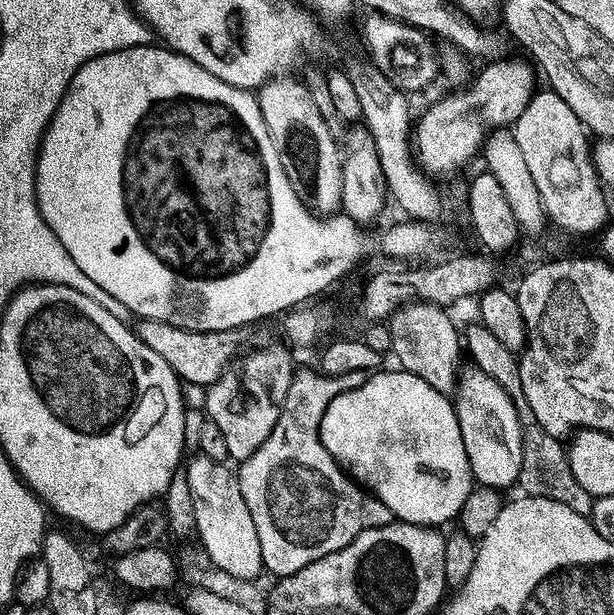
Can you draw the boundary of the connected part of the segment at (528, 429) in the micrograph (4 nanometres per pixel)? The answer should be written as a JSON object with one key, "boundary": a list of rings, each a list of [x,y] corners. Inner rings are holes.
{"boundary":[[[473,323],[468,330],[463,330],[462,345],[470,356],[471,364],[486,371],[510,395],[514,407],[520,416],[522,427],[522,471],[518,482],[519,488],[529,497],[554,499],[554,503],[562,503],[574,511],[588,515],[592,511],[593,497],[574,479],[574,471],[570,471],[570,463],[561,438],[542,431],[540,424],[534,419],[534,411],[530,411],[530,403],[526,403],[526,395],[522,395],[522,381],[518,357],[513,350],[506,347],[491,331],[479,323]]]}

